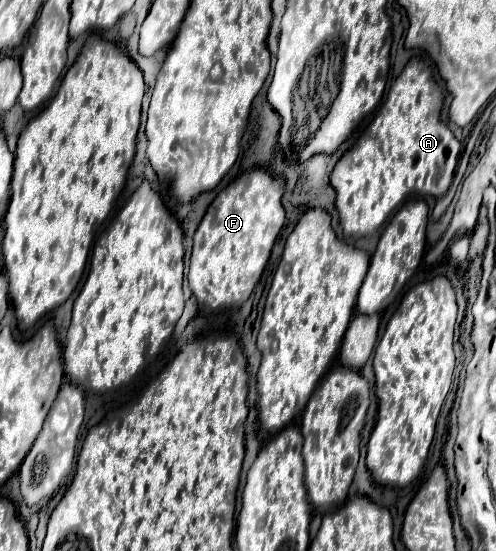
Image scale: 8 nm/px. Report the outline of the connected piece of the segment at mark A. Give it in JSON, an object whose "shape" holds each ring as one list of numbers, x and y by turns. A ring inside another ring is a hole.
{"shape":[[410,59,404,71,392,83,386,101,378,109,374,121,356,139,356,143,338,159,330,175,330,183,336,189,336,209,340,213,340,225,344,235,374,233,394,213,394,207,398,207,406,199,406,195,413,191,421,191,422,195,427,194,432,197,442,197,448,191,462,145,456,141,452,131,440,121,442,105,444,105,444,95,438,83,432,79,428,65,420,59]]}

